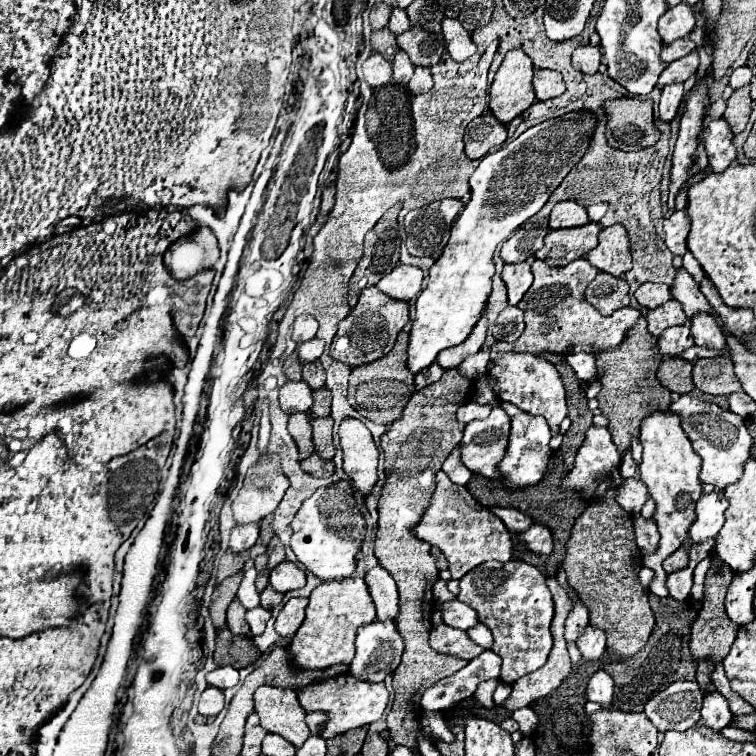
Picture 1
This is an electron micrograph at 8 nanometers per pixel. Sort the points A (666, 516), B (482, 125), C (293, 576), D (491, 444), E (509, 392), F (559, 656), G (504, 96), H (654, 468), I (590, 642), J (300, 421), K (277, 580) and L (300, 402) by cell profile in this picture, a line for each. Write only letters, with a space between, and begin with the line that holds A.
A H
B
C K
D
E
F
G
I
J
L

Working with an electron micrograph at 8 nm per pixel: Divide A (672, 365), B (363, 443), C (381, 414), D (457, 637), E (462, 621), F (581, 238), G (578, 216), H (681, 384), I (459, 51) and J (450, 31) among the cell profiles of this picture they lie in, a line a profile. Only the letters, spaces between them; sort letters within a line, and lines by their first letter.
A H
B
C
D
E
F
G
I J

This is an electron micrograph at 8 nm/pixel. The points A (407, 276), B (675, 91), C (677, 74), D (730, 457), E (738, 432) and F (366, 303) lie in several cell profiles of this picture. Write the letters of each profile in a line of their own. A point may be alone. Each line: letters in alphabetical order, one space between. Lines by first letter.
A
B
C
D E
F

